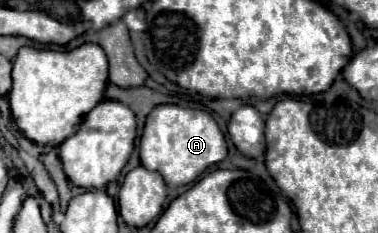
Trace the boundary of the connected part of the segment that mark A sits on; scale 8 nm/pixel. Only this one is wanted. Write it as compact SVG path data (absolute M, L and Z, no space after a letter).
M157 105L145 121L139 143L141 165L159 171L167 185L189 185L207 167L227 157L227 145L215 119L201 109L185 109L179 105Z

